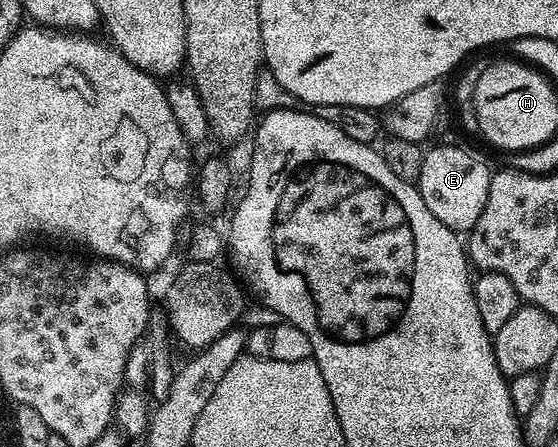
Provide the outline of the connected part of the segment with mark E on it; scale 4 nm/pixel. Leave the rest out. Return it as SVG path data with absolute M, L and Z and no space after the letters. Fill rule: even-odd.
M436 145L425 152L422 159L422 175L418 188L430 215L438 223L446 223L457 235L467 234L478 223L482 207L486 207L486 195L490 195L493 170L472 153L456 145Z

